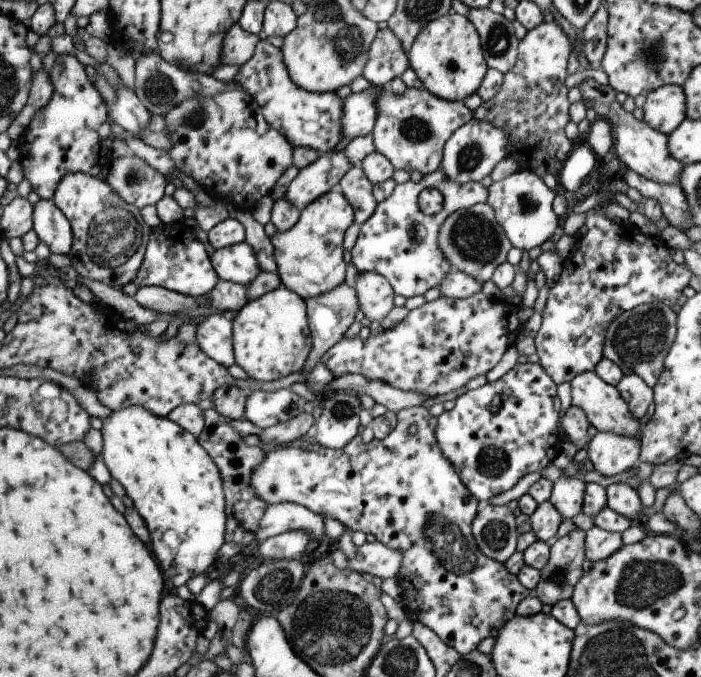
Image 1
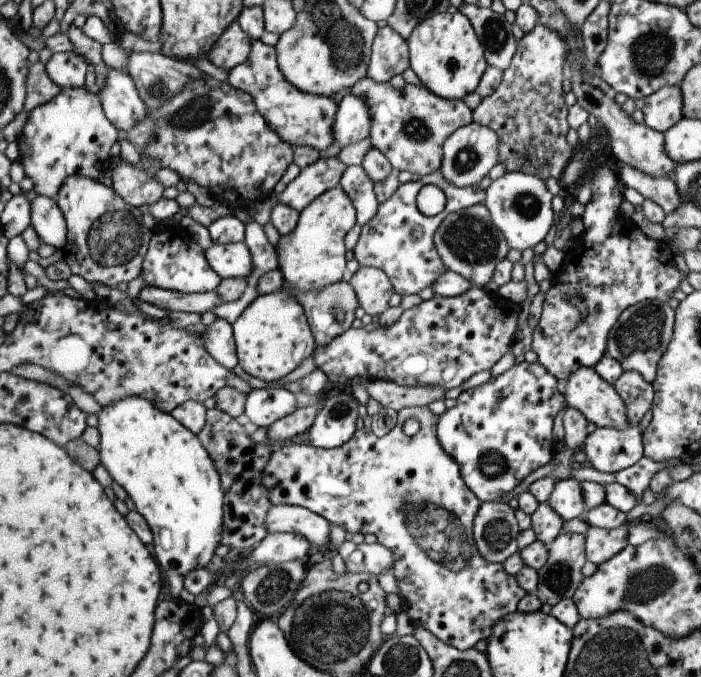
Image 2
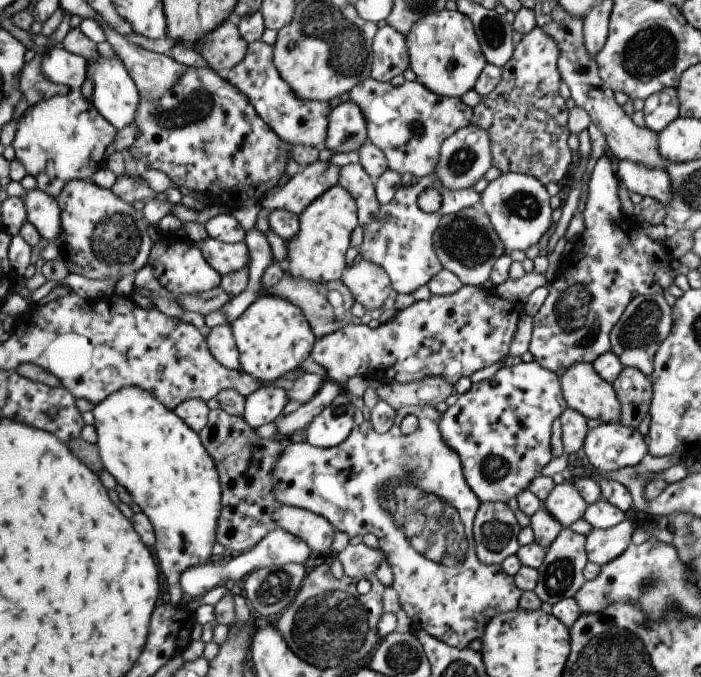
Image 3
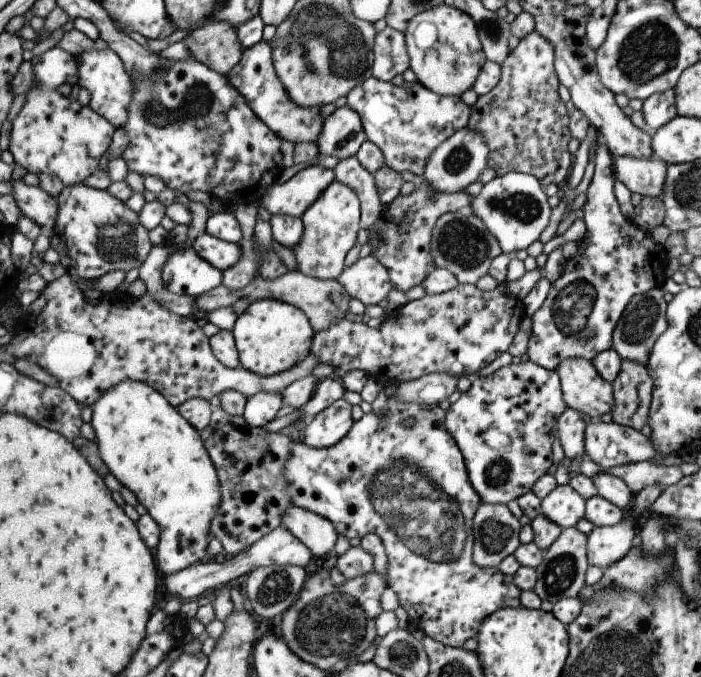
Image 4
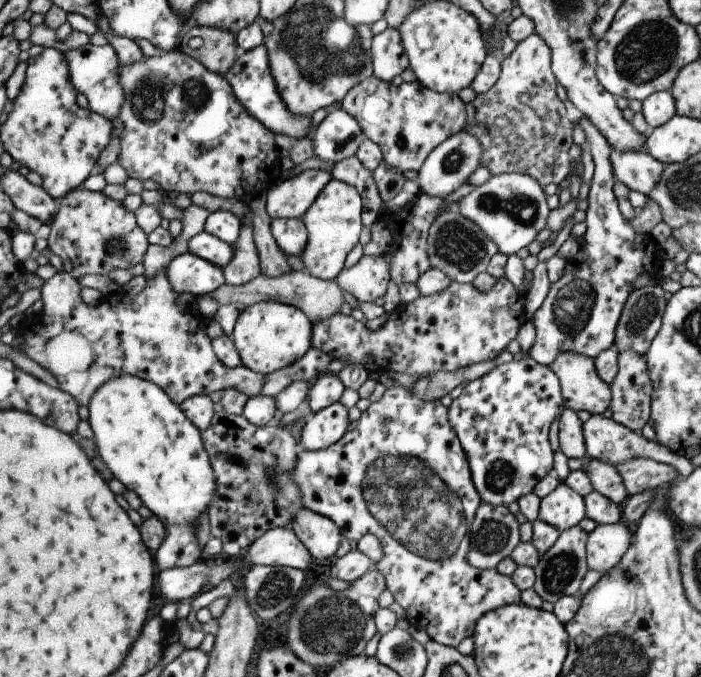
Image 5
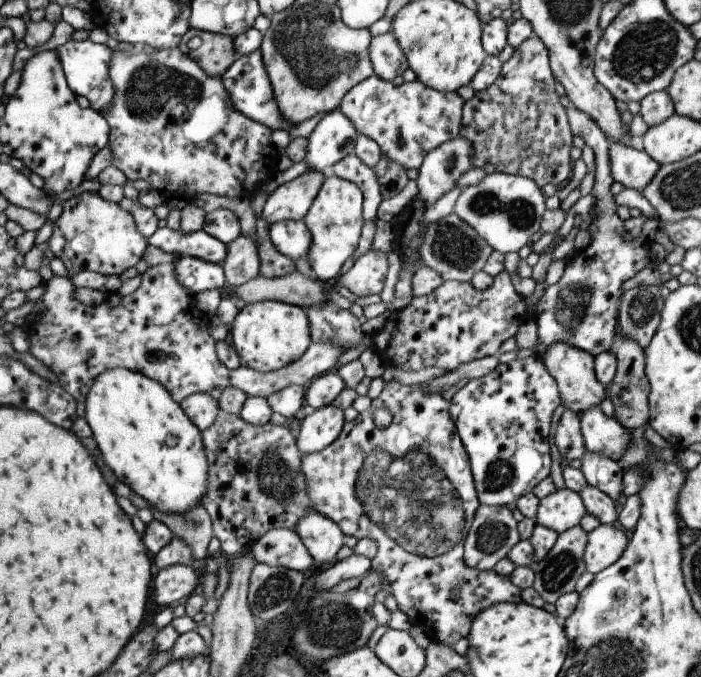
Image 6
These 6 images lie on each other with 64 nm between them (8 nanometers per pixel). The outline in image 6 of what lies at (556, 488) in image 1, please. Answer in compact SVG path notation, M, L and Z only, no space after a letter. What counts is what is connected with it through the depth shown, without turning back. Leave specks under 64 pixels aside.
M567 487L555 489L545 498L538 499L535 523L561 533L579 525L586 510L579 494Z

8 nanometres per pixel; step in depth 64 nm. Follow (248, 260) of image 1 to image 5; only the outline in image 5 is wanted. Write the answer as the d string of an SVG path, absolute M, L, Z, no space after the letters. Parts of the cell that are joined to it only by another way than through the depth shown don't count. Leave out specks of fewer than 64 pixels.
M205 231L195 234L189 242L187 242L187 251L195 254L199 258L223 268L231 262L233 256L233 248L231 245L219 240Z

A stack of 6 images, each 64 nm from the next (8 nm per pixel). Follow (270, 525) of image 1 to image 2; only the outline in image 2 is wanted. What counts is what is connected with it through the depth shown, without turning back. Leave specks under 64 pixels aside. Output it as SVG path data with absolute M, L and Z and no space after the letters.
M271 505L265 514L266 533L299 534L315 548L329 541L329 524L326 518L297 505Z

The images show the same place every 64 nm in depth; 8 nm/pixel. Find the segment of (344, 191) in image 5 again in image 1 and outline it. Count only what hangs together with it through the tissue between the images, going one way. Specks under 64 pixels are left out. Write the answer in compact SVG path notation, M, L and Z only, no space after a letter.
M338 189L331 190L309 202L300 210L297 222L285 230L276 231L270 237L273 260L280 284L305 300L329 292L343 284L342 238L347 227L353 223L353 209Z

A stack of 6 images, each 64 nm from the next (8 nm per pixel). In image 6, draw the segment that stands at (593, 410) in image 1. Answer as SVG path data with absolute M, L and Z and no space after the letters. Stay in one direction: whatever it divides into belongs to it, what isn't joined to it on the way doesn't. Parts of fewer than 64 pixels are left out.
M555 342L545 350L545 354L540 359L543 361L547 372L551 374L551 378L556 382L560 400L565 409L578 414L591 408L591 406L599 408L606 392L603 384L595 378L594 356L583 352L583 350L577 350L565 342Z

